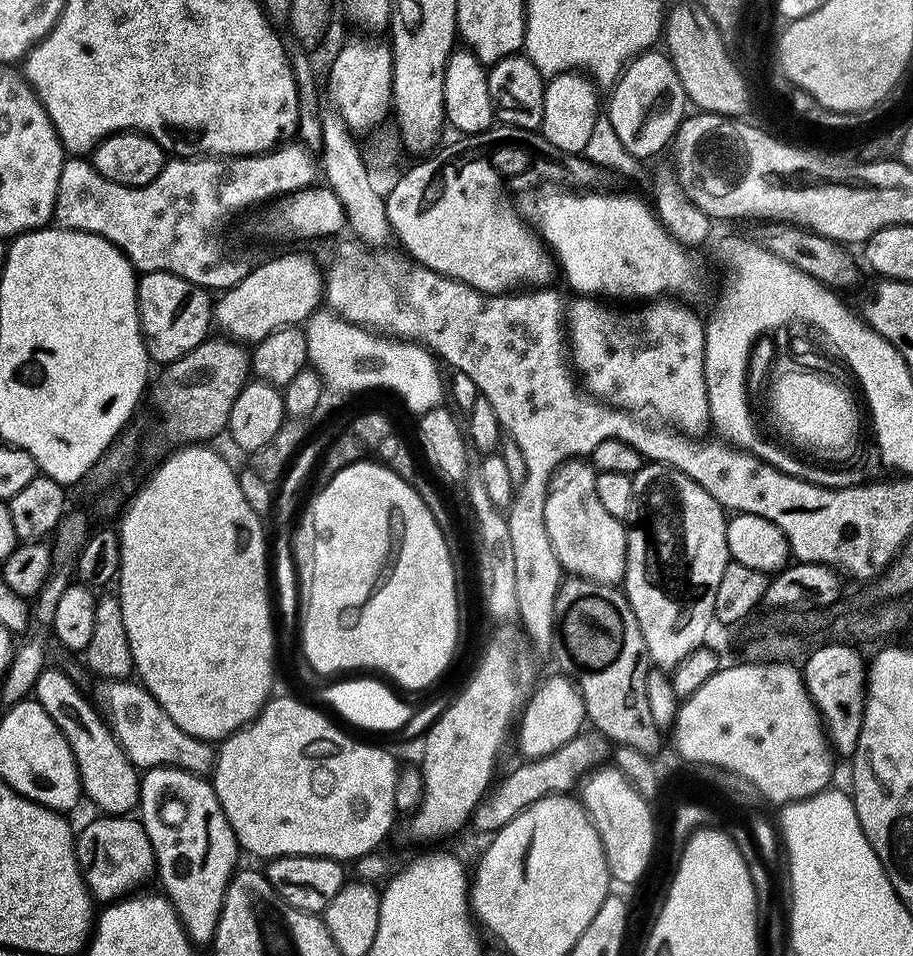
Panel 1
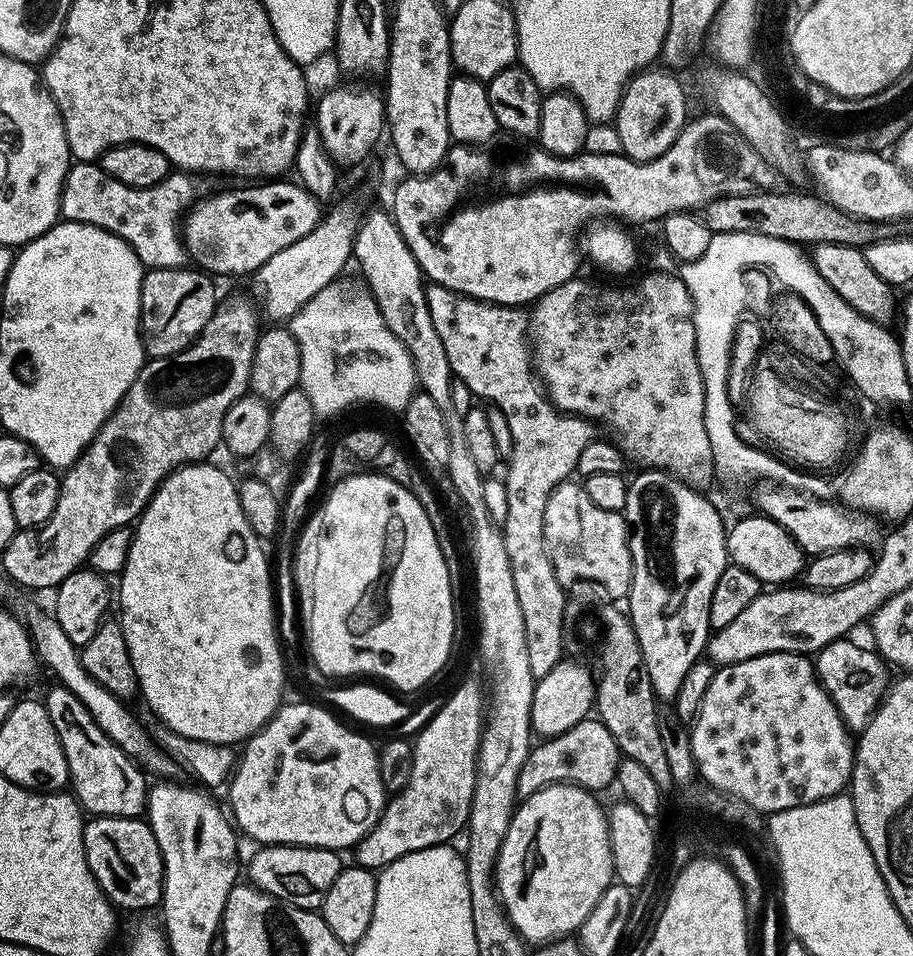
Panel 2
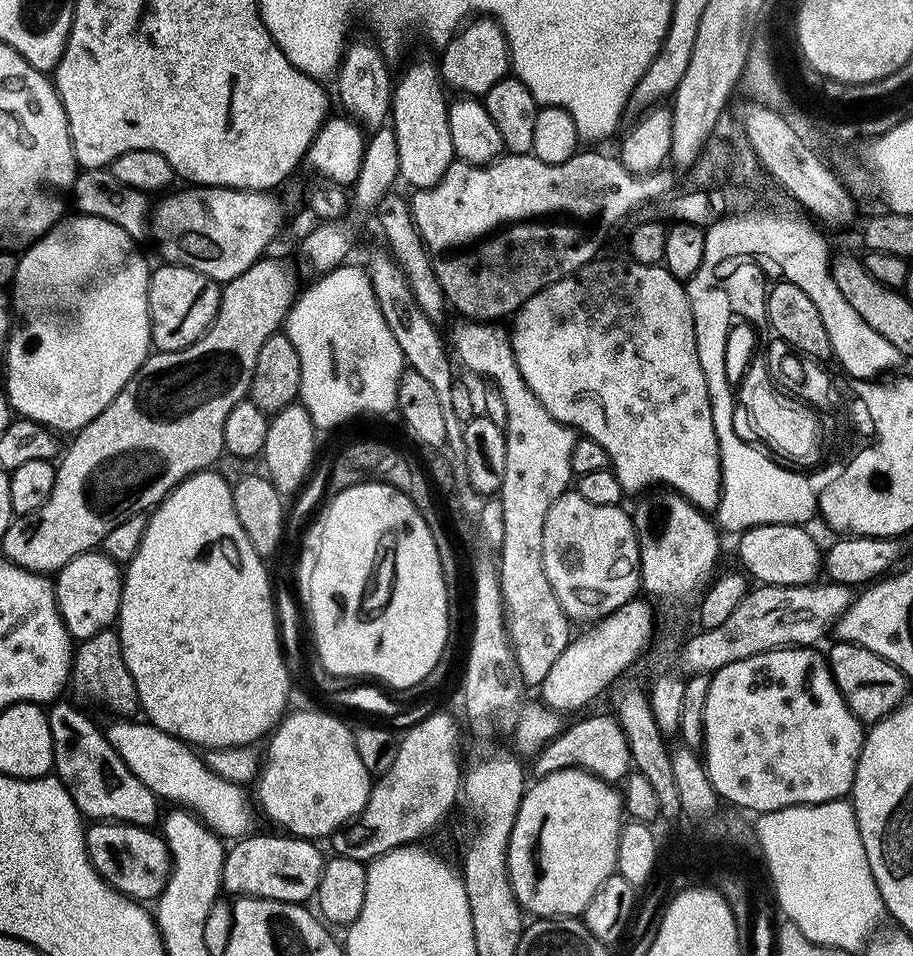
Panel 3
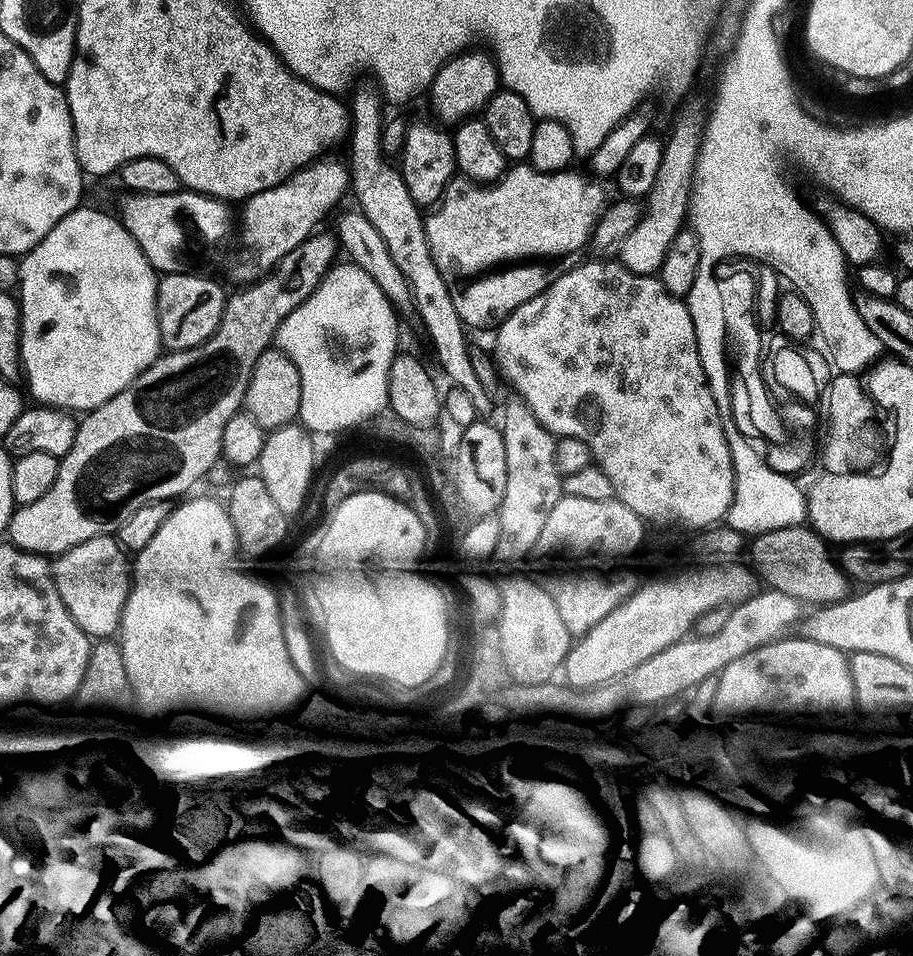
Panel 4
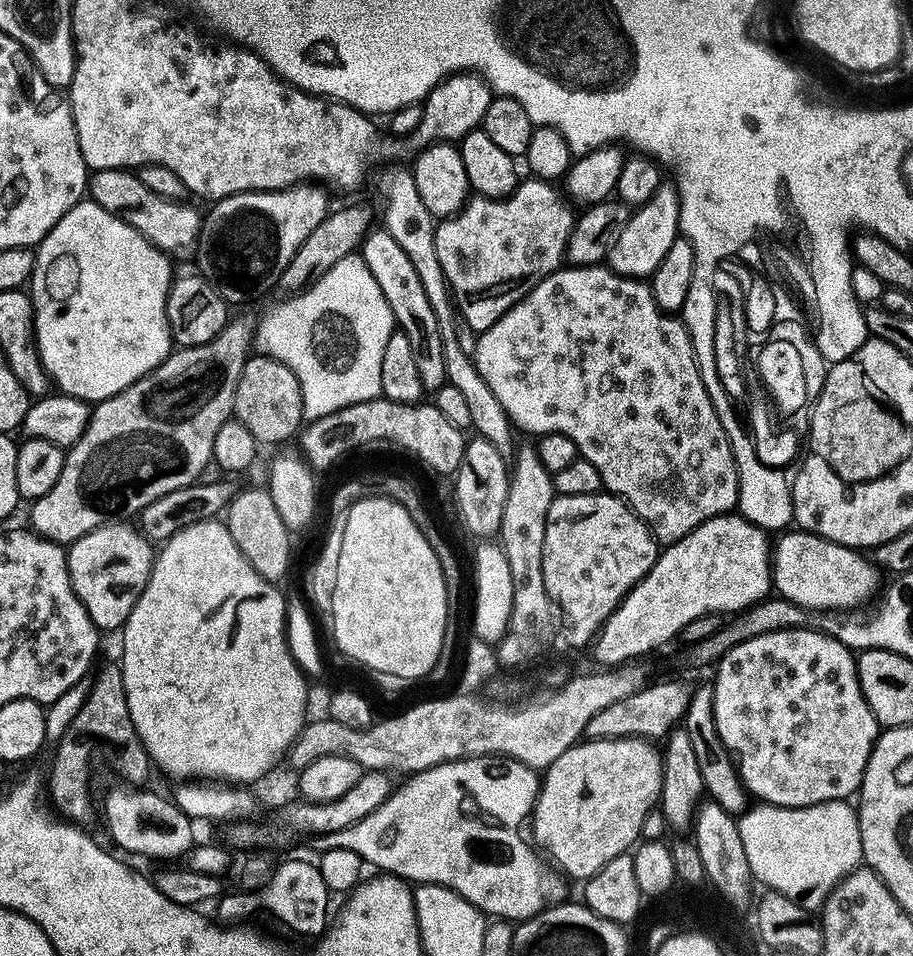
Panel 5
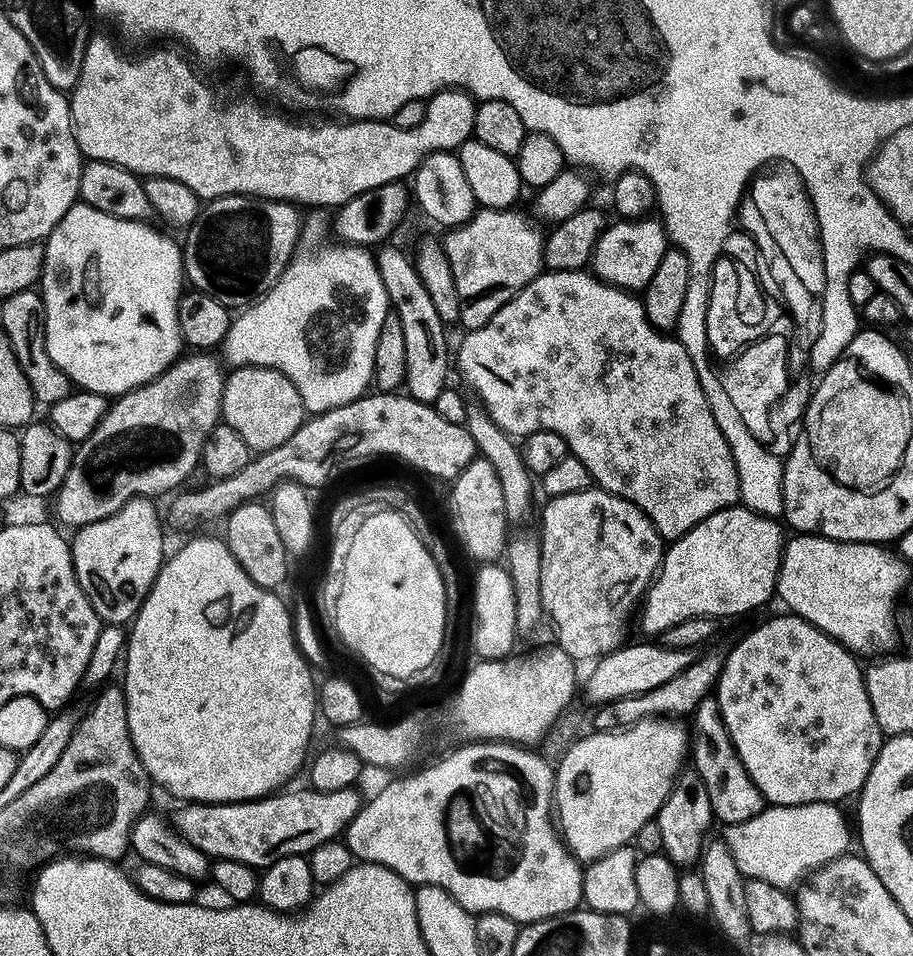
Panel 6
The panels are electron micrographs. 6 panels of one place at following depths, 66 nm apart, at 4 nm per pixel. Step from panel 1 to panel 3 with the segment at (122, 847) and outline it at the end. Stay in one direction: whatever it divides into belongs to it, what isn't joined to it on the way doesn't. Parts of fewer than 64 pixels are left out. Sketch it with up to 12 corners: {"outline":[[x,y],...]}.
{"outline":[[93,823],[89,860],[124,896],[155,901],[171,873],[163,837]]}

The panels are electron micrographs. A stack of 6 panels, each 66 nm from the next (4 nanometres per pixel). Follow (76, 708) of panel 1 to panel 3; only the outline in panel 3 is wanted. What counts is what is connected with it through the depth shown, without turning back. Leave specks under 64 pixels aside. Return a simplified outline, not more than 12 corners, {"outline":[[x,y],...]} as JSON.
{"outline":[[74,705],[48,712],[81,817],[152,826],[156,795]]}

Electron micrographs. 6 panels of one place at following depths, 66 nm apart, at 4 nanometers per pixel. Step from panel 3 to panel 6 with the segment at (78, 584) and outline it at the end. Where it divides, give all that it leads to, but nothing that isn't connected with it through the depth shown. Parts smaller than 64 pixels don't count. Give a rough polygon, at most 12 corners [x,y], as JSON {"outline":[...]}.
{"outline":[[151,499],[71,537],[105,625],[136,619],[166,559]]}

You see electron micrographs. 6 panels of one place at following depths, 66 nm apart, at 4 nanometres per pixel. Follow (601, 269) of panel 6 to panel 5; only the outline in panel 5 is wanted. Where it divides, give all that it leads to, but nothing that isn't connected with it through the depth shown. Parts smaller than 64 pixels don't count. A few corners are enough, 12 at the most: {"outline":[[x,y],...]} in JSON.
{"outline":[[661,183],[609,250],[619,276],[651,277],[680,232],[680,193]]}

